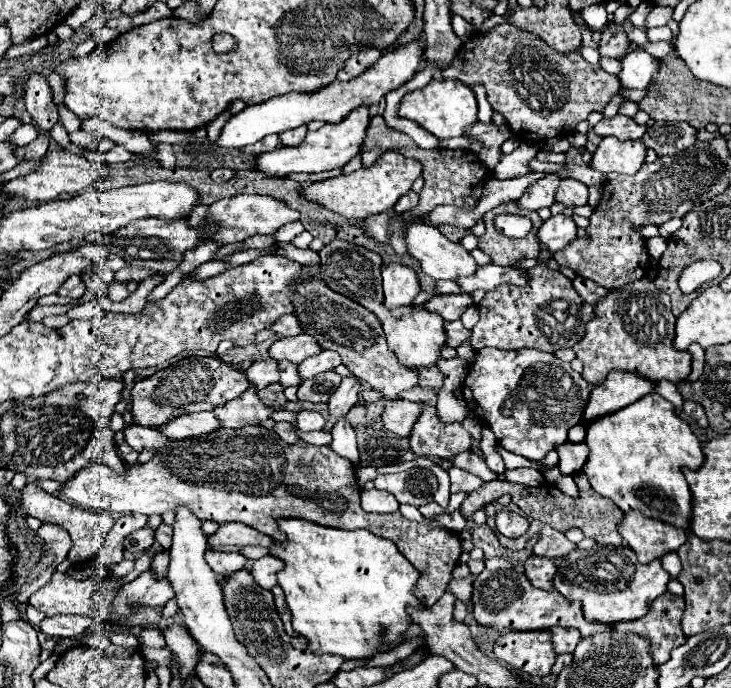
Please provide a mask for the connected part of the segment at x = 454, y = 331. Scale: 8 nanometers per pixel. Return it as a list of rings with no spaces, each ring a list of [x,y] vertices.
[[[460,320],[458,322],[446,322],[444,330],[446,330],[446,336],[448,336],[446,346],[452,346],[452,348],[458,348],[464,340],[470,338],[470,332],[462,326]]]

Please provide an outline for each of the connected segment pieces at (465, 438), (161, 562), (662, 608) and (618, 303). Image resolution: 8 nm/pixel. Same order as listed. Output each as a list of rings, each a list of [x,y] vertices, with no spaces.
[[[408,388],[404,392],[400,392],[400,398],[410,400],[410,402],[420,402],[422,404],[422,412],[418,422],[414,424],[408,442],[410,442],[410,450],[416,456],[426,456],[426,458],[440,458],[440,460],[448,460],[452,462],[456,454],[466,452],[472,448],[472,436],[464,430],[464,426],[460,422],[452,422],[452,424],[444,424],[438,414],[436,414],[436,402],[438,402],[438,392],[432,392],[432,388]]]
[[[160,550],[160,552],[156,552],[156,554],[152,556],[150,572],[154,574],[156,580],[166,578],[166,574],[168,574],[168,550]]]
[[[666,592],[656,602],[652,602],[644,618],[612,624],[610,628],[622,632],[636,632],[648,638],[652,642],[652,656],[656,664],[664,664],[670,660],[672,648],[682,646],[686,642],[686,636],[680,630],[682,612],[684,612],[684,598]]]
[[[648,276],[608,292],[594,306],[594,318],[586,326],[586,334],[572,346],[576,358],[584,364],[584,380],[590,384],[602,384],[610,370],[638,372],[652,382],[670,380],[678,384],[690,372],[690,352],[678,352],[672,348],[676,318],[670,308],[670,296],[648,288]]]

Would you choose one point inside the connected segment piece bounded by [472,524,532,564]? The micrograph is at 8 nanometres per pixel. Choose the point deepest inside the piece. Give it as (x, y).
(483, 537)

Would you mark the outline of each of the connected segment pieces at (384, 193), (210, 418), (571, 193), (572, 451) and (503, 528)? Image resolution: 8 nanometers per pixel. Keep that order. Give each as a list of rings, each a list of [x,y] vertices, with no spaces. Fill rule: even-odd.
[[[384,152],[372,166],[360,168],[352,174],[340,174],[336,178],[312,182],[306,188],[298,188],[306,200],[324,206],[326,210],[338,212],[348,220],[364,220],[368,216],[392,210],[396,200],[412,188],[412,182],[422,174],[422,166],[416,160],[408,160],[398,152]]]
[[[192,412],[170,420],[168,424],[164,424],[164,428],[158,428],[158,430],[172,440],[184,440],[190,436],[208,434],[216,428],[220,428],[220,422],[216,420],[214,412]]]
[[[564,178],[556,190],[556,202],[564,206],[584,206],[588,204],[588,186],[578,180]]]
[[[566,442],[566,444],[560,444],[560,448],[556,448],[558,452],[559,463],[558,468],[560,468],[560,474],[564,476],[572,476],[576,472],[582,470],[584,462],[588,460],[588,448],[586,444],[574,444],[574,442]]]
[[[502,510],[495,516],[497,530],[508,538],[518,538],[522,536],[522,526],[526,532],[526,518],[522,518],[520,514],[512,514]]]

